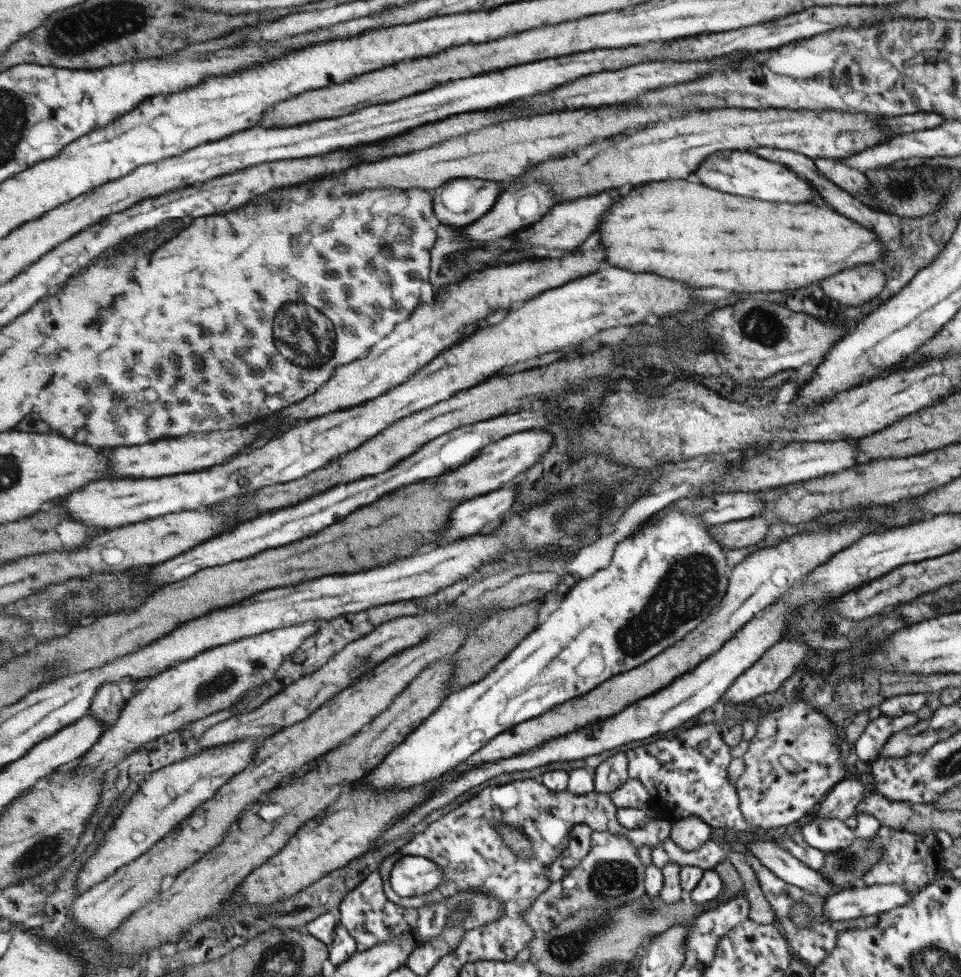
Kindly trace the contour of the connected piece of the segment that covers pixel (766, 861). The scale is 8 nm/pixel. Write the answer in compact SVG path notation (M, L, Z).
M753 839L747 850L777 878L798 886L809 894L818 894L821 898L826 898L829 888L834 885L825 880L818 871L811 870L771 841Z

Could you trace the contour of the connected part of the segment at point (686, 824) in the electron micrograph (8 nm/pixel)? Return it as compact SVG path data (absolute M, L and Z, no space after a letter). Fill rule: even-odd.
M686 817L675 821L668 836L683 850L697 850L697 847L707 839L714 837L711 827L697 817Z

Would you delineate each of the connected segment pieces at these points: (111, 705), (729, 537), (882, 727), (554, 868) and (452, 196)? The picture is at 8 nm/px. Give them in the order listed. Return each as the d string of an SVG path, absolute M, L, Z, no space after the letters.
M107 683L95 692L89 713L109 728L118 721L126 704L121 688L116 683Z
M775 512L769 517L749 517L748 519L734 520L726 523L709 525L708 534L718 542L724 550L745 548L759 543L770 523L776 520Z
M874 713L870 722L865 725L863 732L852 743L853 748L855 748L855 755L860 762L873 762L891 734L901 732L904 728L913 726L917 722L915 713L893 717L880 717Z
M579 824L574 825L569 830L569 840L563 854L559 860L551 863L546 875L552 882L562 880L577 863L587 854L590 847L590 835L592 834L589 826Z
M458 178L433 190L436 219L443 225L465 227L480 220L497 204L503 187L495 181Z

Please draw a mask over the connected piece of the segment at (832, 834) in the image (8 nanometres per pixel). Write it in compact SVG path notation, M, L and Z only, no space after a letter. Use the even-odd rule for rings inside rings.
M817 819L799 828L805 842L822 853L835 852L851 844L854 835L844 822L836 819Z

